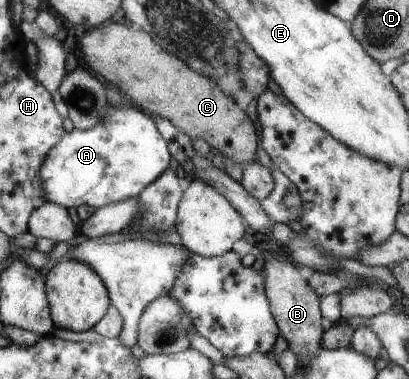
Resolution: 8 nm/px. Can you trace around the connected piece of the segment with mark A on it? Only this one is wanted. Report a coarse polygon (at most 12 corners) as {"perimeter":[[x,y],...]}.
{"perimeter":[[136,106],[66,132],[41,168],[68,209],[140,196],[169,141]]}

